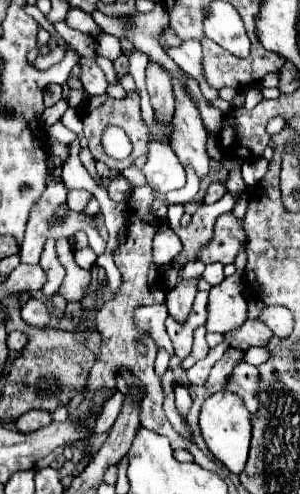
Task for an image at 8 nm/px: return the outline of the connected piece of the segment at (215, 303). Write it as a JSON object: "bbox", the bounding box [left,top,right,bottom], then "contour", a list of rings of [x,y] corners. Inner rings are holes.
{"bbox":[206,272,246,332],"contour":[[[236,272],[224,278],[220,284],[210,288],[208,298],[208,318],[206,318],[206,332],[228,332],[246,320],[246,298],[242,296],[242,274]]]}

